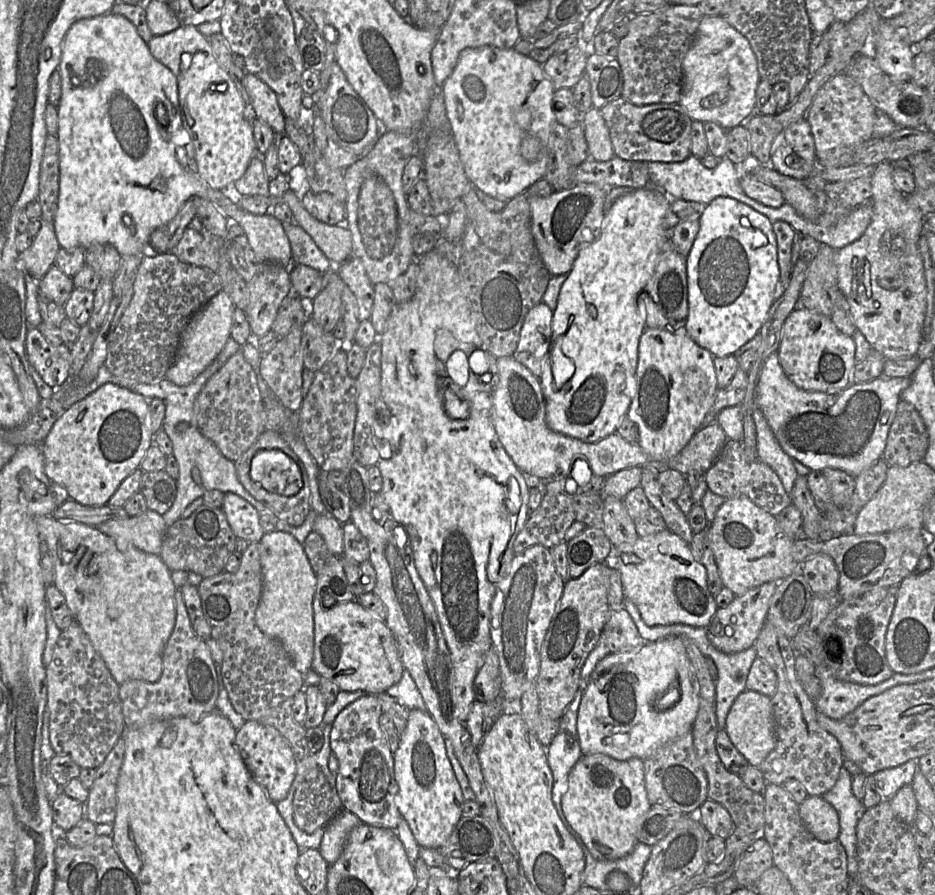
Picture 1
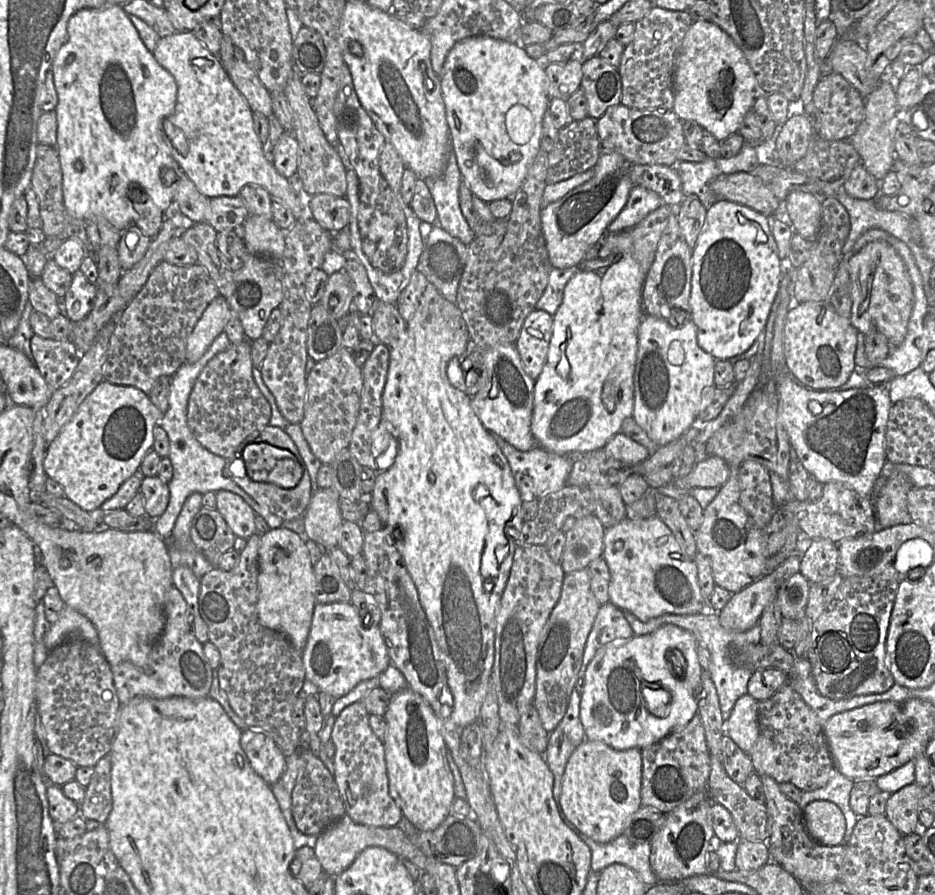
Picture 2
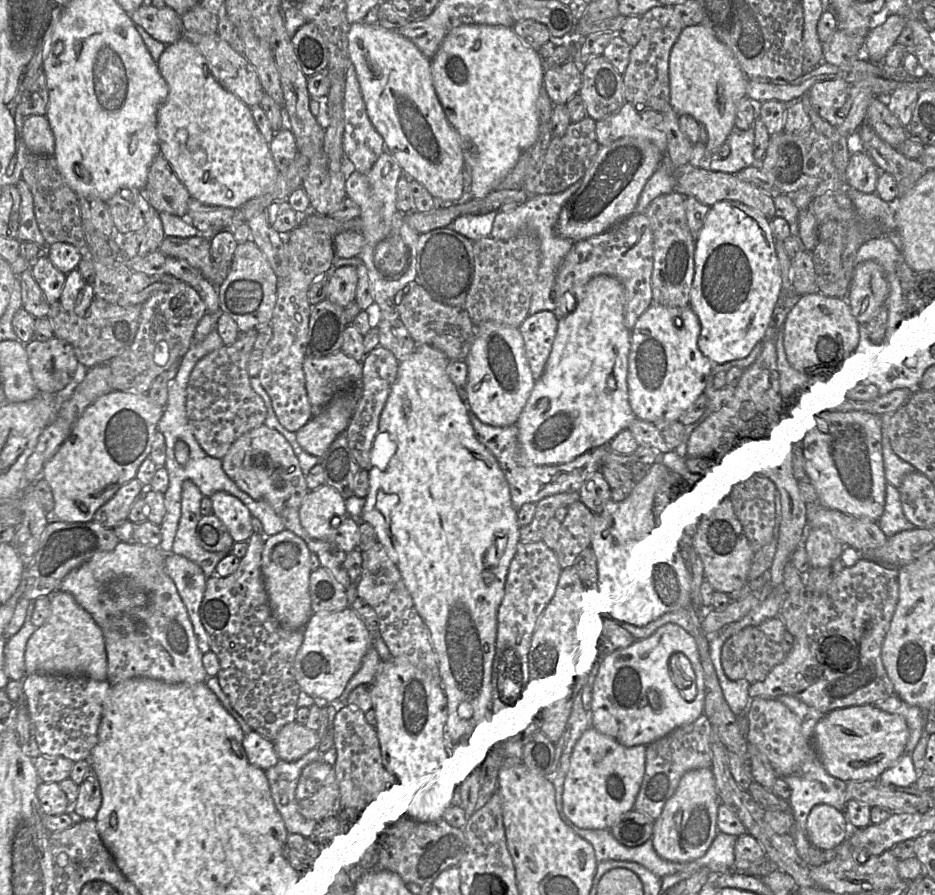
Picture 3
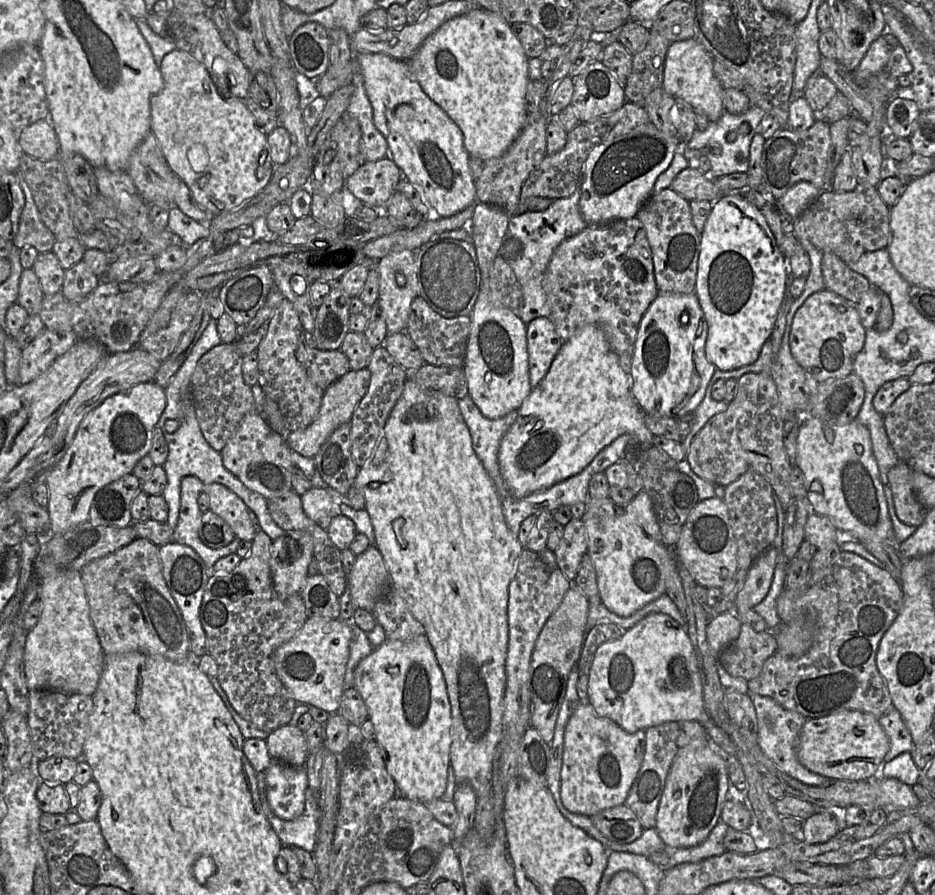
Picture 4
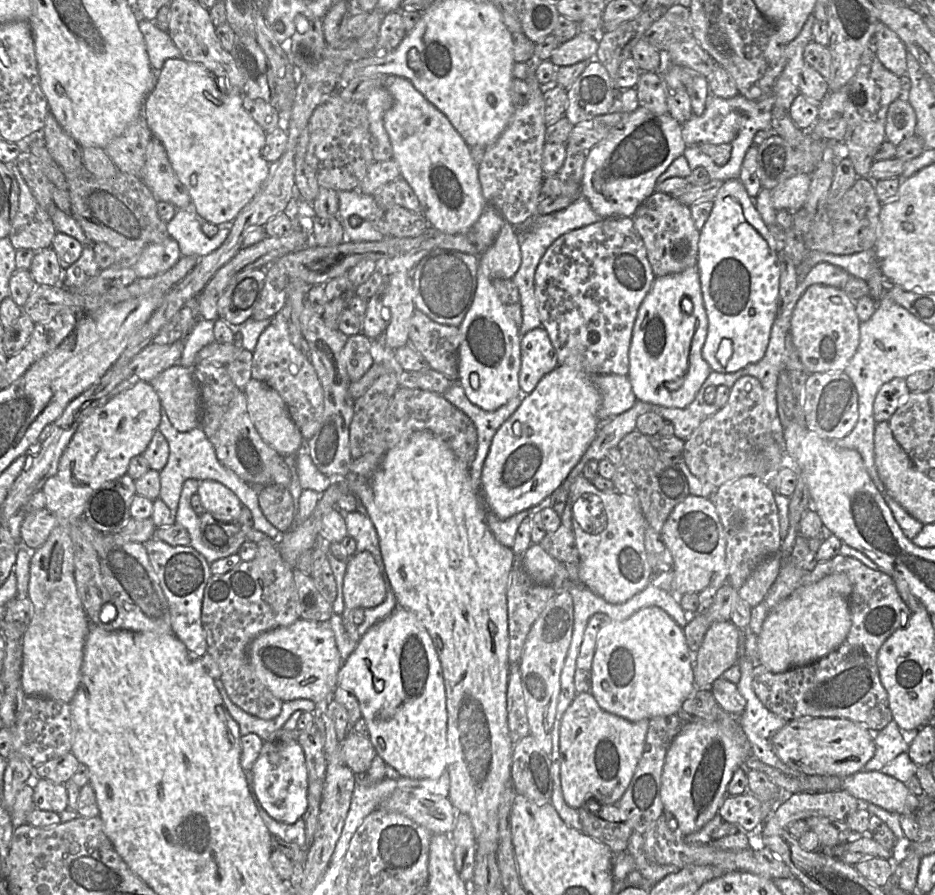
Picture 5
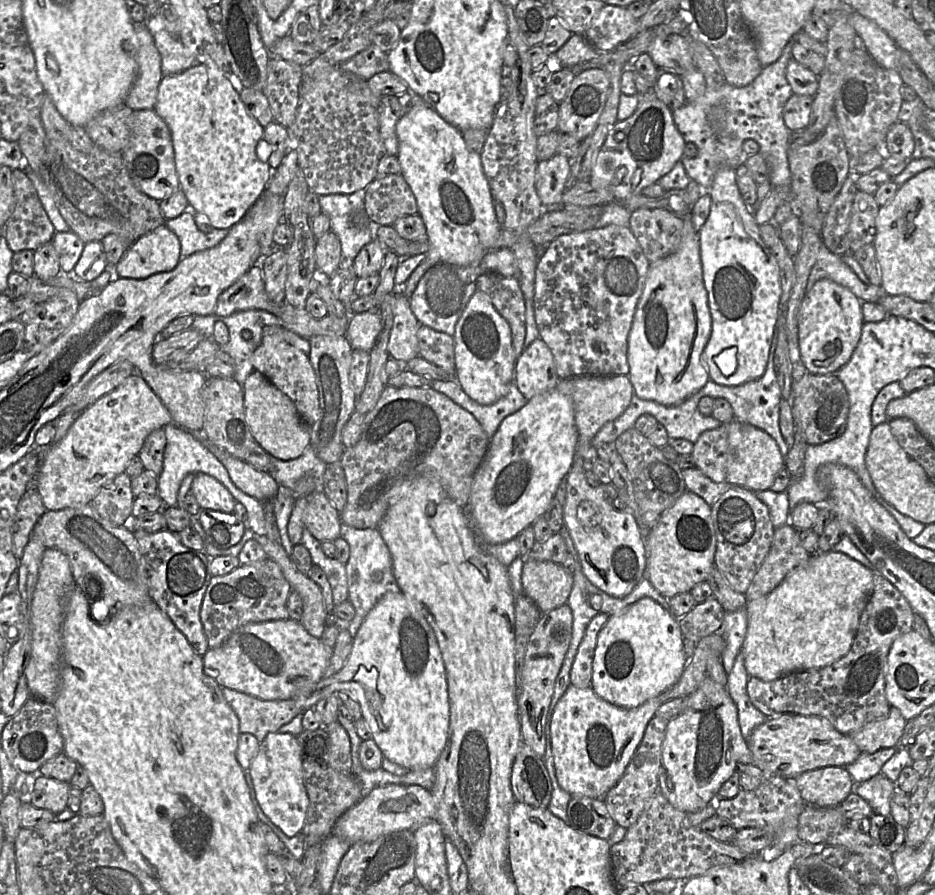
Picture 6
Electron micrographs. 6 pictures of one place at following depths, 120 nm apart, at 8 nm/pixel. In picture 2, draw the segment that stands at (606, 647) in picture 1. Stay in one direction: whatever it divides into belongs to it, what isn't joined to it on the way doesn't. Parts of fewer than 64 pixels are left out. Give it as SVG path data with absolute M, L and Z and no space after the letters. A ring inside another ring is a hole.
M610 601L600 606L588 636L581 668L574 689L581 695L586 669L598 649L613 640L628 639L634 635L624 612Z

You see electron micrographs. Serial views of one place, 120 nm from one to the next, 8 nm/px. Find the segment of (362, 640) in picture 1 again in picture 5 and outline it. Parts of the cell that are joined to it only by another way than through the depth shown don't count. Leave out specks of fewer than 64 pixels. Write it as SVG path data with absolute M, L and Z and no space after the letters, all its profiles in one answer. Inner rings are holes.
M299 619L290 626L261 633L249 645L249 658L258 679L283 702L308 699L316 704L327 703L338 687L338 673L343 665L334 633L327 622Z

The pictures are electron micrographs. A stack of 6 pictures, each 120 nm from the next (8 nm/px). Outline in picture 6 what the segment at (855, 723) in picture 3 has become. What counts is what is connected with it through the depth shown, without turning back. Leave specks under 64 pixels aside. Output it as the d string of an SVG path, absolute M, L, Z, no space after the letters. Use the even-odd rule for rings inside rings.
M787 714L769 717L745 741L754 765L763 772L764 777L794 779L818 768L845 767L855 762L862 753L850 735L839 732L828 720L817 716Z

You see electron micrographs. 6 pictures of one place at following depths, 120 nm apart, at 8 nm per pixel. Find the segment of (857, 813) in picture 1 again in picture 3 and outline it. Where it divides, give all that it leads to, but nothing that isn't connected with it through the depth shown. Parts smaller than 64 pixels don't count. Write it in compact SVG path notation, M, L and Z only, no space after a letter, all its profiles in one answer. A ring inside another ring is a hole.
M816 759L810 763L810 768L806 772L782 777L790 788L789 796L790 812L794 819L794 826L797 829L806 831L806 821L811 809L817 804L828 804L839 811L845 811L846 800L845 791L847 782L831 776L822 764Z

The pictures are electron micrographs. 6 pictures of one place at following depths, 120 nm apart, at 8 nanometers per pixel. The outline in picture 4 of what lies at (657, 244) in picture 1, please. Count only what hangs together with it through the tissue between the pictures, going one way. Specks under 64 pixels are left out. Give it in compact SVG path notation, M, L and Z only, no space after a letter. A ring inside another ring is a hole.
M588 324L578 329L568 340L563 342L563 345L555 356L546 376L532 389L528 398L520 406L516 421L503 436L498 453L502 477L516 497L525 497L531 493L549 488L554 484L581 472L601 450L622 434L628 434L632 439L636 440L640 445L638 450L652 446L654 435L647 428L643 417L643 411L640 409L631 393L629 375L622 370L618 356L612 350L604 331L597 325Z

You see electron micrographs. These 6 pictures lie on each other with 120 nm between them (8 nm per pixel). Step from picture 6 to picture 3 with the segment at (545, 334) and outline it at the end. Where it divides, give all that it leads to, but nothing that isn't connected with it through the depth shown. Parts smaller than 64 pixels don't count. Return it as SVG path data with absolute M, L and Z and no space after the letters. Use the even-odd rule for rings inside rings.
M634 213L606 231L574 242L565 256L554 285L555 305L553 312L558 319L574 311L579 299L579 290L592 278L608 275L618 279L624 287L624 322L632 331L638 318L653 303L651 276L653 271L653 232L644 213Z

